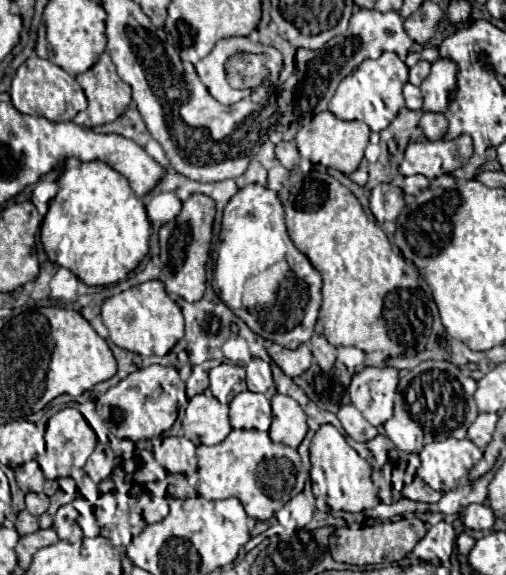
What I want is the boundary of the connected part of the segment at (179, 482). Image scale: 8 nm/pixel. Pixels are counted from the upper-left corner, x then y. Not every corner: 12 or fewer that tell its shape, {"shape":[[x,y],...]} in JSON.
{"shape":[[175,475],[167,494],[182,500],[201,496],[189,482],[191,476]]}

